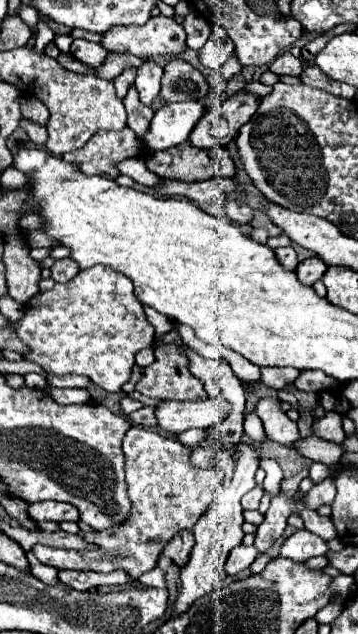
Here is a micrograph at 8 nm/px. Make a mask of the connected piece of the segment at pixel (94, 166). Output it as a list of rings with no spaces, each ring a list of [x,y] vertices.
[[[132,129],[124,131],[98,131],[84,147],[78,151],[66,153],[62,159],[68,163],[76,163],[82,167],[86,175],[106,175],[118,177],[116,163],[128,157],[142,155],[142,143],[134,135]]]

